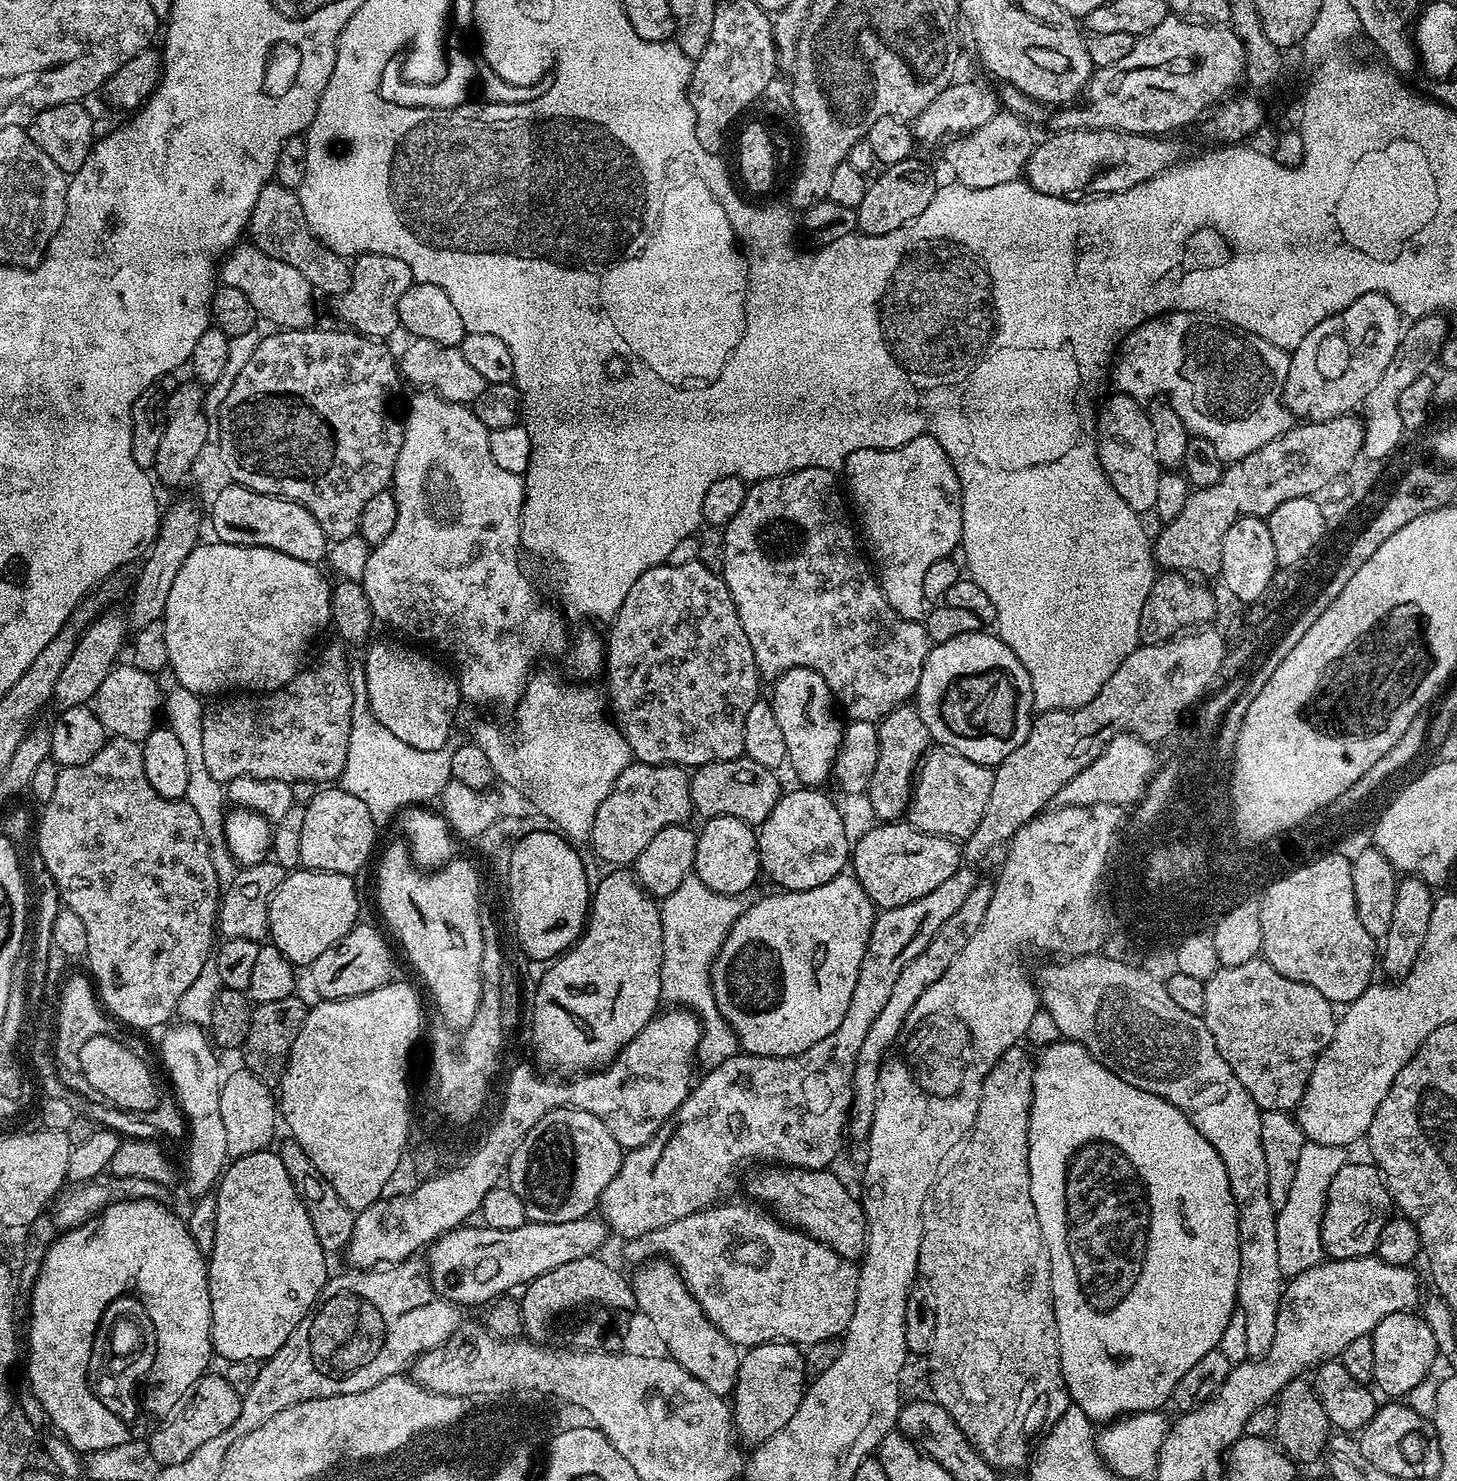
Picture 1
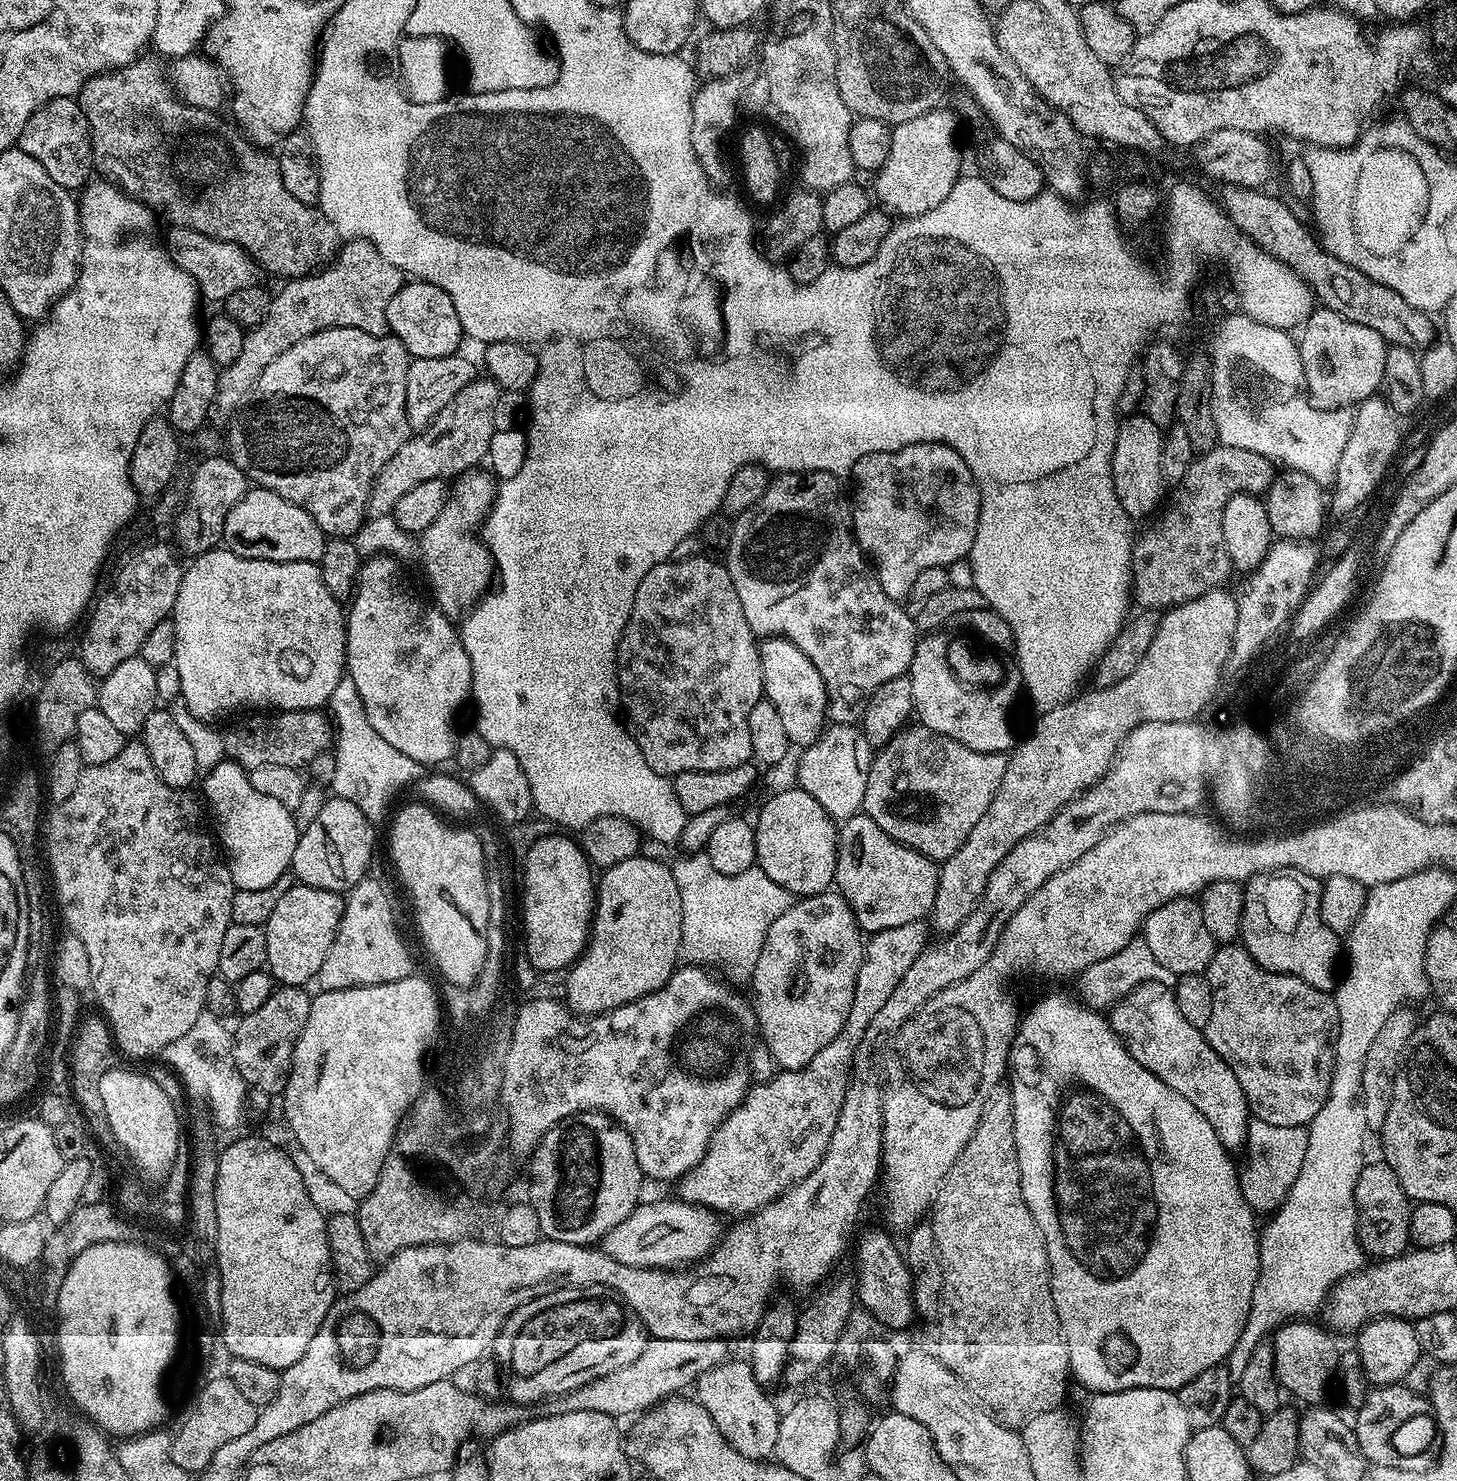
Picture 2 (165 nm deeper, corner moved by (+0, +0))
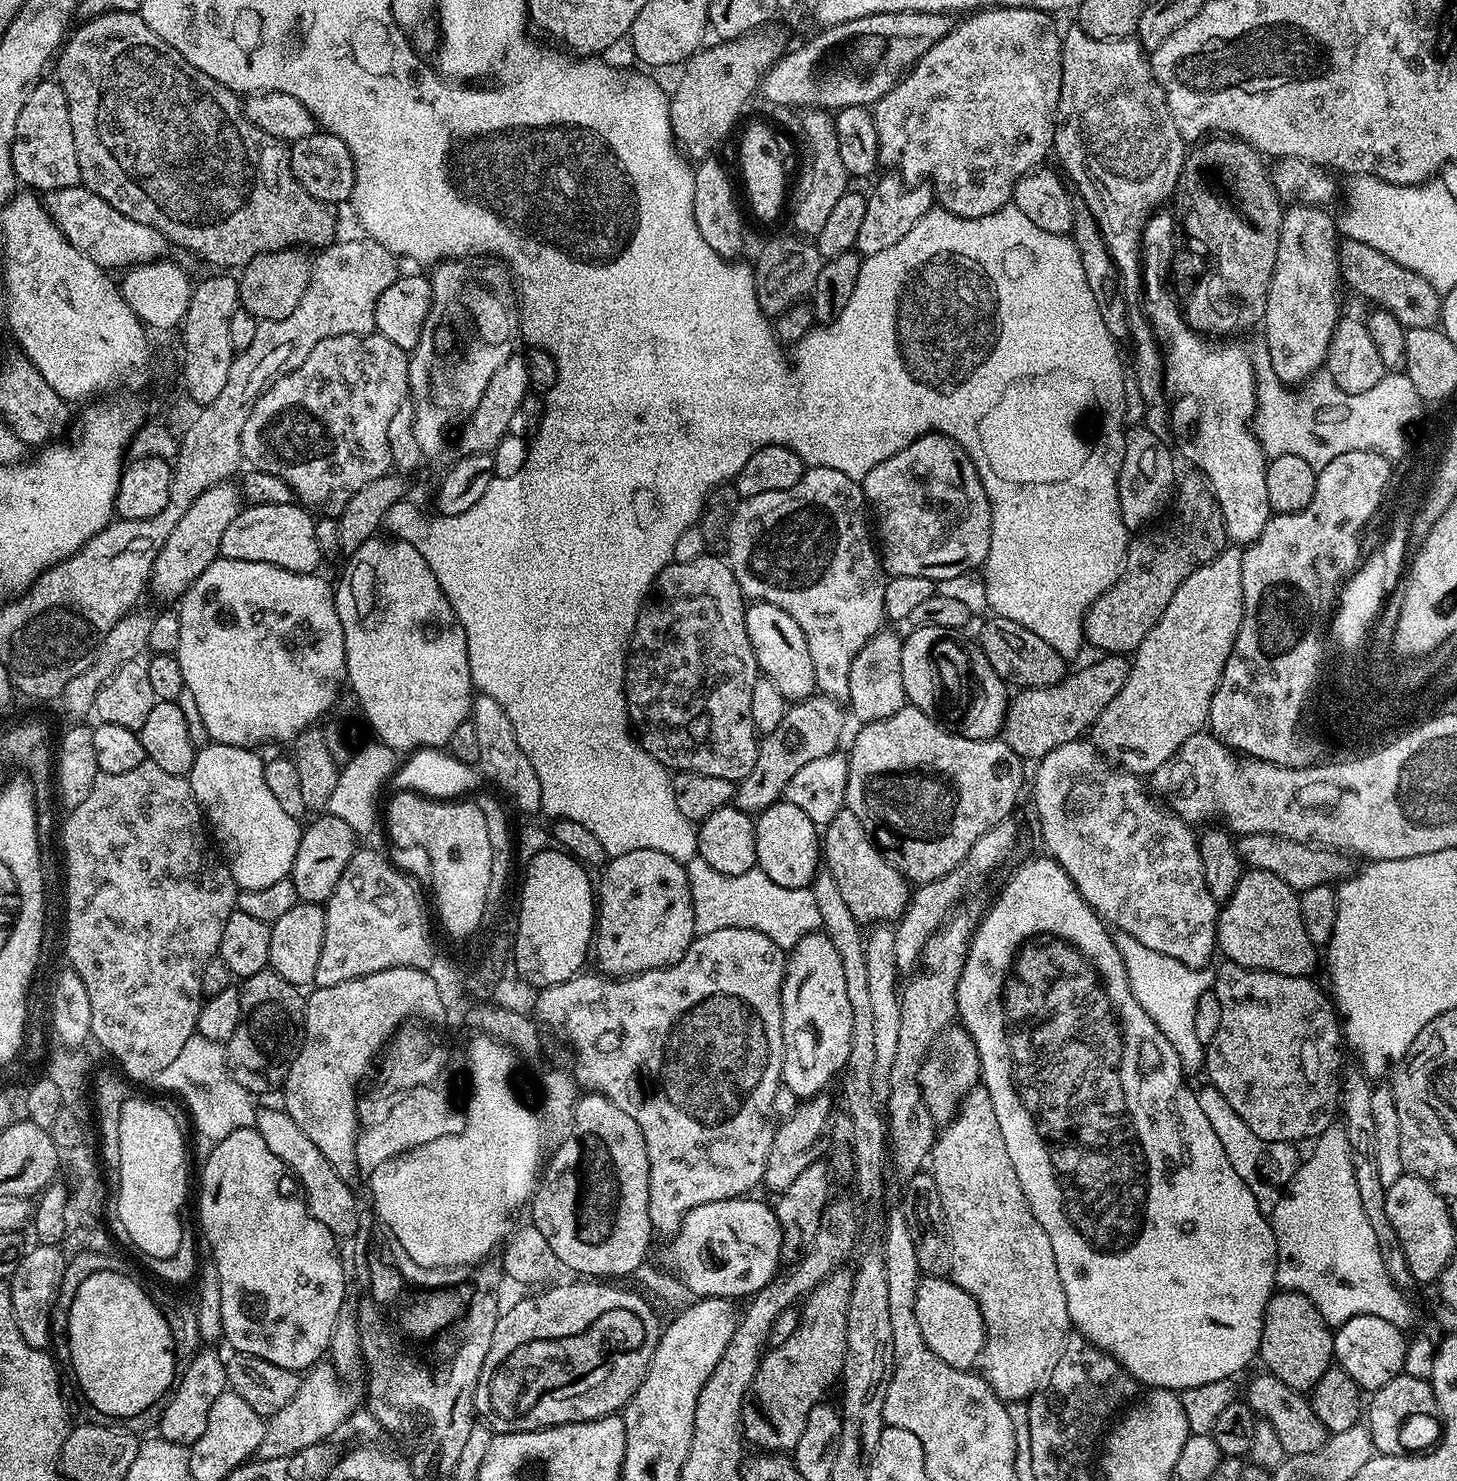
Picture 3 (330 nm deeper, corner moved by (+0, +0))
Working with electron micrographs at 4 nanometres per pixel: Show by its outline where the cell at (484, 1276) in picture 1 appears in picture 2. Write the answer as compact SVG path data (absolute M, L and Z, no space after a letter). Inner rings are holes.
M679 1198L656 1200L653 1204L641 1202L626 1222L618 1222L612 1232L605 1234L602 1251L614 1258L614 1262L622 1262L622 1266L680 1270L685 1266L695 1266L712 1255L713 1248L722 1239L720 1220L721 1217L711 1208L687 1204Z

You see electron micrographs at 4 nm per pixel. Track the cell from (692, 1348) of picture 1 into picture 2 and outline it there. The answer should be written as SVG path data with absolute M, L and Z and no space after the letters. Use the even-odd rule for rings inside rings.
M747 1359L740 1360L737 1364L732 1363L725 1362L716 1368L703 1372L696 1379L694 1385L695 1399L710 1414L710 1418L714 1418L714 1426L718 1426L718 1430L724 1435L724 1440L730 1442L730 1446L734 1446L734 1450L738 1450L738 1454L751 1460L767 1461L775 1453L778 1446L781 1409L776 1409L775 1402L764 1393L767 1392L765 1385L757 1382L755 1374L752 1372L752 1365Z

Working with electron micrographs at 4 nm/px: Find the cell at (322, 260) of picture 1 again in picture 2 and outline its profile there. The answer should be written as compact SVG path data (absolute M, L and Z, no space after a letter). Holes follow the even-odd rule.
M137 58L131 64L124 65L123 68L113 68L107 72L101 72L99 76L92 76L78 93L78 103L88 119L88 129L92 131L92 158L95 171L127 192L132 199L151 206L153 209L155 209L154 207L164 208L165 214L172 219L173 225L193 228L210 238L219 238L219 240L237 244L256 261L263 271L265 268L268 272L277 272L278 275L284 276L283 278L295 278L310 276L313 272L331 264L336 259L338 251L336 227L324 217L324 213L320 211L319 207L300 202L298 198L294 198L294 194L290 194L290 190L286 190L279 159L273 153L272 156L268 153L271 151L253 143L243 131L237 130L231 123L228 125L222 117L216 116L220 114L215 111L207 108L195 108L194 105L177 98L170 91L169 81L167 84L163 74L160 73L159 62L161 63L161 61L144 59Z

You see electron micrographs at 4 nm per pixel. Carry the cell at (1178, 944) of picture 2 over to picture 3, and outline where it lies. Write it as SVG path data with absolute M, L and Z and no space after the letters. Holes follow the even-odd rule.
M1087 739L1059 744L1043 756L1035 768L1036 777L1033 780L1031 777L1030 788L1032 784L1040 836L1048 847L1047 855L1066 870L1084 901L1109 925L1130 934L1130 938L1138 938L1142 946L1178 958L1178 962L1191 968L1205 967L1209 963L1207 960L1218 952L1218 902L1210 890L1206 890L1200 846L1193 825L1161 803L1137 773L1113 766L1101 756L1095 743Z

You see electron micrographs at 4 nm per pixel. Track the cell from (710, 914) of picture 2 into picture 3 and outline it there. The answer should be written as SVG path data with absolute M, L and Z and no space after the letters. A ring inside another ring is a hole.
M698 854L693 860L687 861L686 867L697 933L703 934L727 928L749 928L766 934L766 938L770 938L770 942L774 942L778 947L790 950L806 934L823 929L822 915L811 887L778 886L778 882L770 882L770 878L766 878L766 874L759 866L746 870L746 874L718 874L718 870L714 870L714 866L710 866Z

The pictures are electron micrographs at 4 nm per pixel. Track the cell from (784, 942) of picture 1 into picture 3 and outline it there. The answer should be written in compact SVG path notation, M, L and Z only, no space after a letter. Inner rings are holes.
M823 931L806 934L790 949L784 966L784 981L780 991L782 1002L782 1042L784 1043L783 1087L794 1090L797 1098L821 1095L824 1087L841 1075L851 1048L852 1014L842 958Z

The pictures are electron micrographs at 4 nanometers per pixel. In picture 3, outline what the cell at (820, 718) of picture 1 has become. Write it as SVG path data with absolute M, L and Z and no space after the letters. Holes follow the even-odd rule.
M749 603L745 607L744 617L746 618L746 634L750 634L750 646L754 650L757 669L767 680L774 682L774 686L778 686L785 701L800 701L813 695L817 691L814 662L810 662L810 646L806 646L806 634L802 634L802 626L798 626L798 622L794 622L794 618L786 614L786 610L773 604Z

